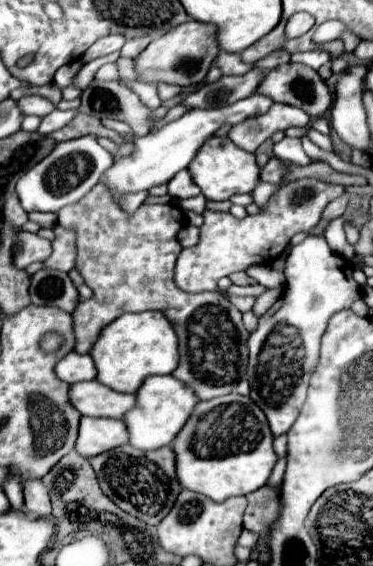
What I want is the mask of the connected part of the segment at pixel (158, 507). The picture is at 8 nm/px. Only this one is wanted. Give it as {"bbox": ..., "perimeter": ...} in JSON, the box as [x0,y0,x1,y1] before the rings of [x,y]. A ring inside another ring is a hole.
{"bbox":[89,445,181,525],"perimeter":[[[131,445],[115,447],[89,459],[101,491],[123,511],[135,515],[147,525],[157,525],[173,507],[181,485],[175,477],[175,455],[171,447],[159,447],[155,451],[139,451]]]}

